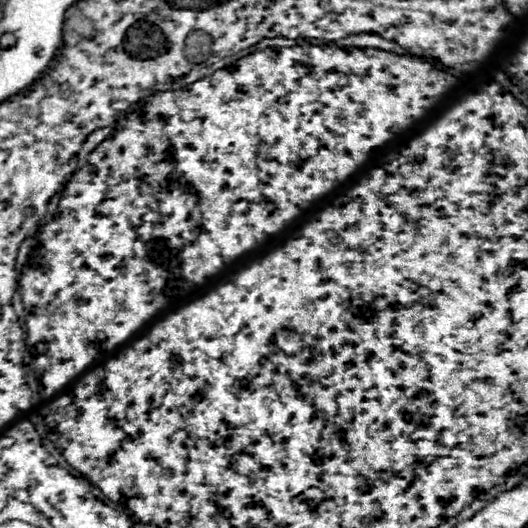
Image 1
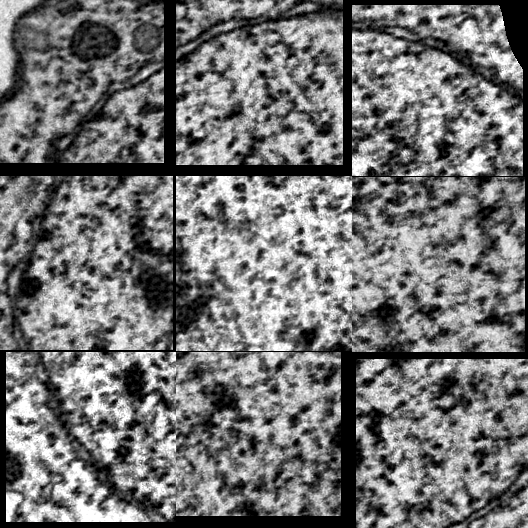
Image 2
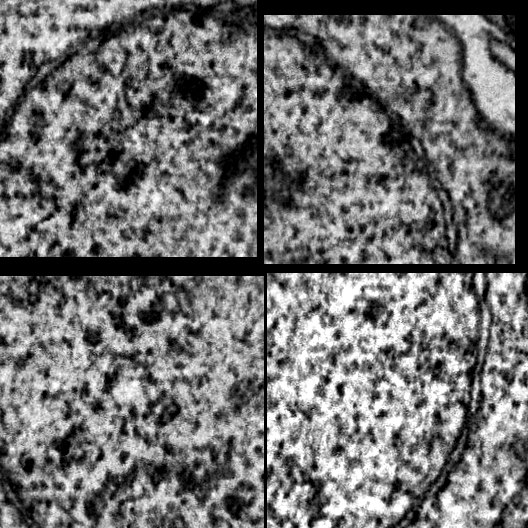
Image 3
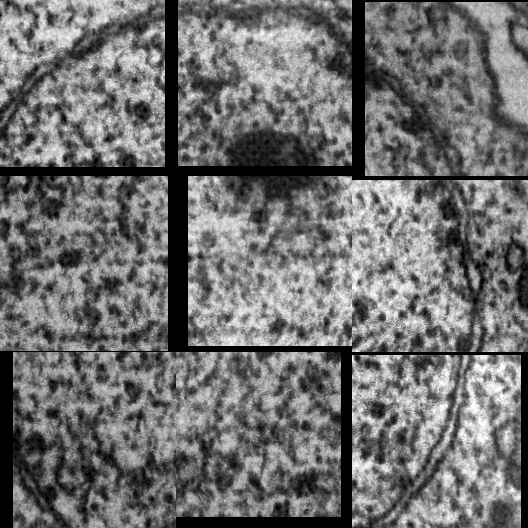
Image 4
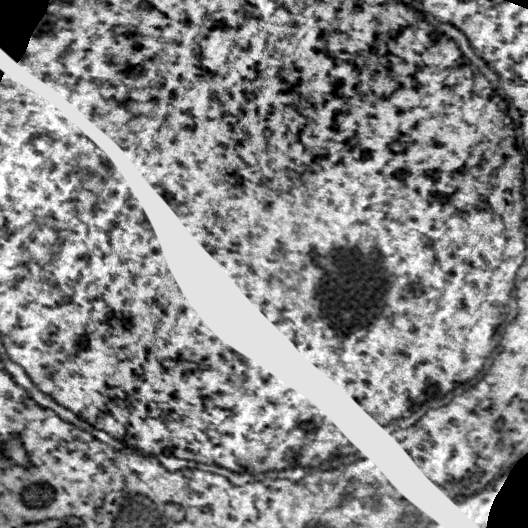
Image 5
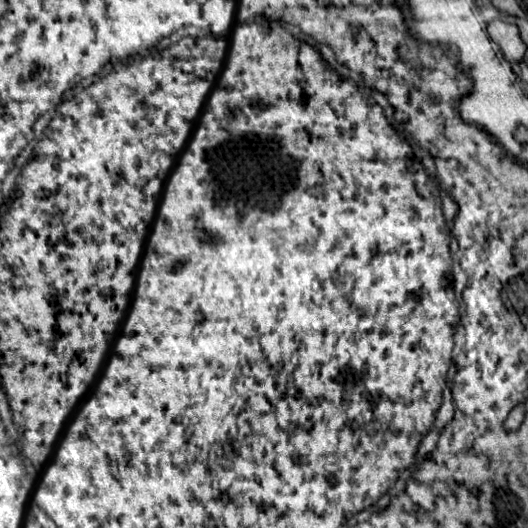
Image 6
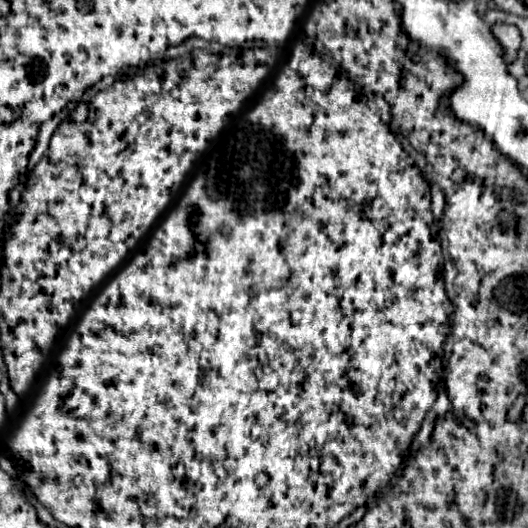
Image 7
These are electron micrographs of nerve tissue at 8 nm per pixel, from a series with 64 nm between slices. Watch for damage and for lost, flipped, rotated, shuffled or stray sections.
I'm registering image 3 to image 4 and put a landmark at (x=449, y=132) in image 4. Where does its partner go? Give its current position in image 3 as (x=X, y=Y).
(x=423, y=145)

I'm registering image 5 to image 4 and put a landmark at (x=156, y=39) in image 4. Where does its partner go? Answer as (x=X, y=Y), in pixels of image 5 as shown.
(x=510, y=236)

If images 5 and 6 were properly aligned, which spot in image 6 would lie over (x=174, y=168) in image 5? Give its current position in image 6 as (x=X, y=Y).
(x=208, y=383)

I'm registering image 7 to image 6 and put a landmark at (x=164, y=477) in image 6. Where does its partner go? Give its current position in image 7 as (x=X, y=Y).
(x=165, y=475)

